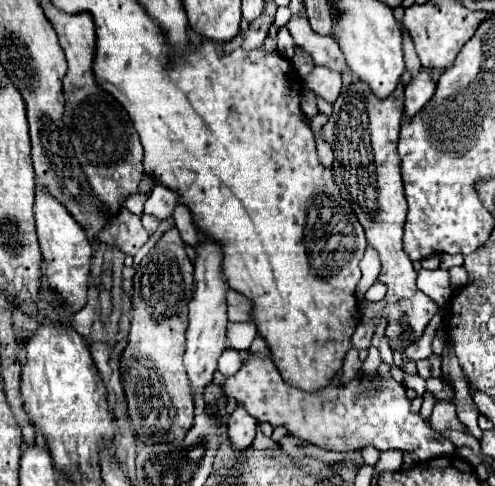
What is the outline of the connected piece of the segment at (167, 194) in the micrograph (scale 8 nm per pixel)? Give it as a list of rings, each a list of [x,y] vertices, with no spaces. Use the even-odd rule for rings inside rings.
[[[162,183],[154,185],[150,197],[146,199],[146,205],[144,205],[144,213],[150,213],[150,215],[156,215],[158,219],[166,219],[172,215],[174,207],[178,205],[178,199],[180,195],[168,187],[164,187]]]

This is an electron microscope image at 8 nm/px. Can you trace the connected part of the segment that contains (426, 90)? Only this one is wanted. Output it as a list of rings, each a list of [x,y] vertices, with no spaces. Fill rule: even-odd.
[[[422,67],[420,75],[416,79],[412,79],[406,85],[406,101],[404,101],[404,109],[408,117],[414,117],[434,95],[434,81],[430,77],[430,71]]]

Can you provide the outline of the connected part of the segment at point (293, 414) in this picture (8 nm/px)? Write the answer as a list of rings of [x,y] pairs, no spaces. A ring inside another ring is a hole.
[[[250,353],[240,371],[224,381],[224,391],[228,397],[234,397],[238,403],[242,403],[258,421],[266,421],[272,427],[282,425],[292,437],[314,443],[328,451],[344,453],[374,445],[380,451],[412,451],[414,461],[426,461],[456,451],[448,439],[434,439],[434,431],[428,423],[424,423],[422,415],[410,411],[404,385],[400,385],[394,377],[384,377],[380,373],[358,375],[344,385],[328,383],[316,393],[306,393],[282,379],[270,355]]]

